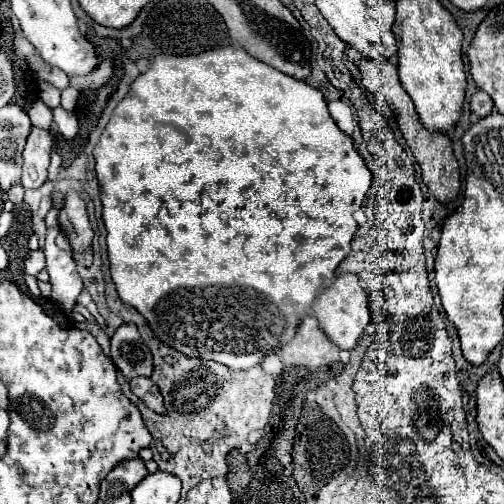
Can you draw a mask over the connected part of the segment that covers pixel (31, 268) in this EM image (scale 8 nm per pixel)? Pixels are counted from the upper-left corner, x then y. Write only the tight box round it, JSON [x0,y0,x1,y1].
[25,250,45,276]

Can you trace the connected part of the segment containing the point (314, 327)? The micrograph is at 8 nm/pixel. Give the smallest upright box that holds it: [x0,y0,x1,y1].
[279,316,339,370]

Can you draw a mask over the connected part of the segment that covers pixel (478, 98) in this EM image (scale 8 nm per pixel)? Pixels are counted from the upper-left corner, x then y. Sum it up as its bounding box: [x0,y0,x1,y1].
[469,90,495,118]

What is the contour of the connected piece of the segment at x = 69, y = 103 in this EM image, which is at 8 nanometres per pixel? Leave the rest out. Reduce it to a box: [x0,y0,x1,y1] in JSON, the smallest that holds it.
[61,88,79,110]

